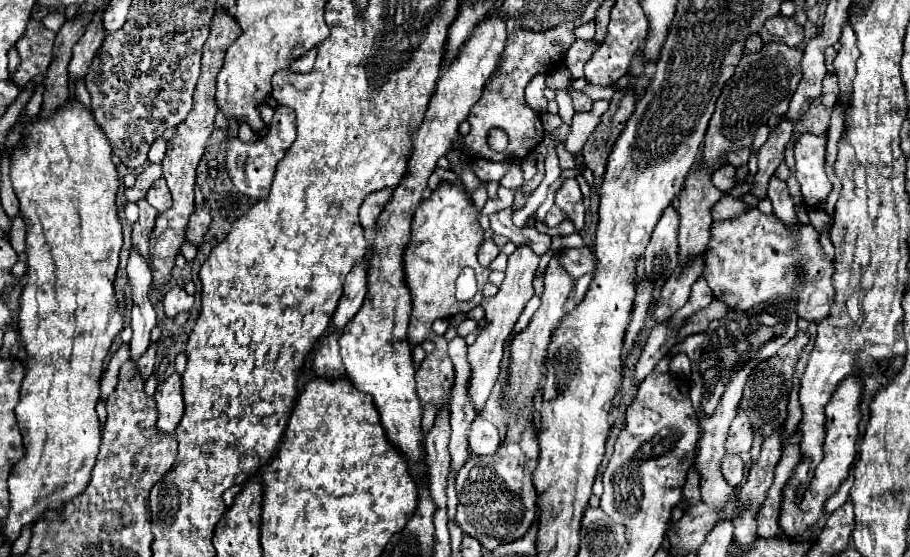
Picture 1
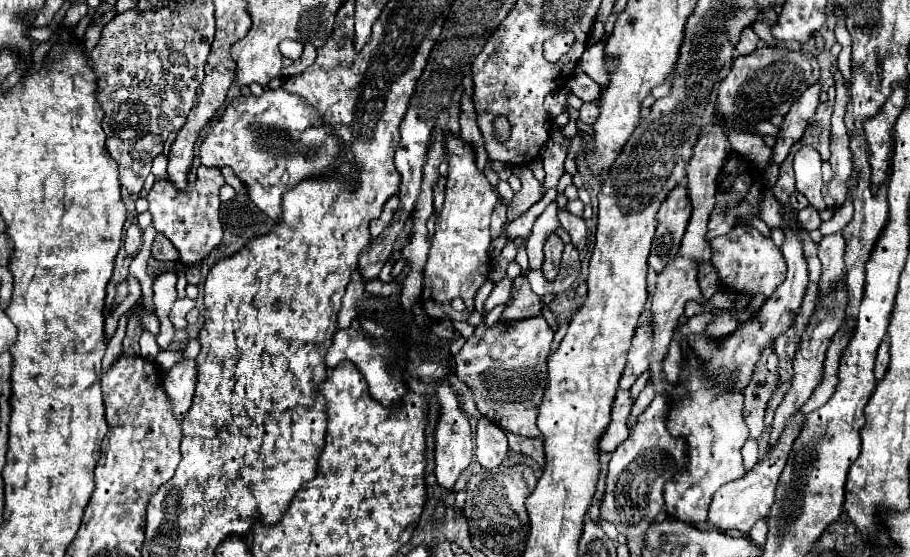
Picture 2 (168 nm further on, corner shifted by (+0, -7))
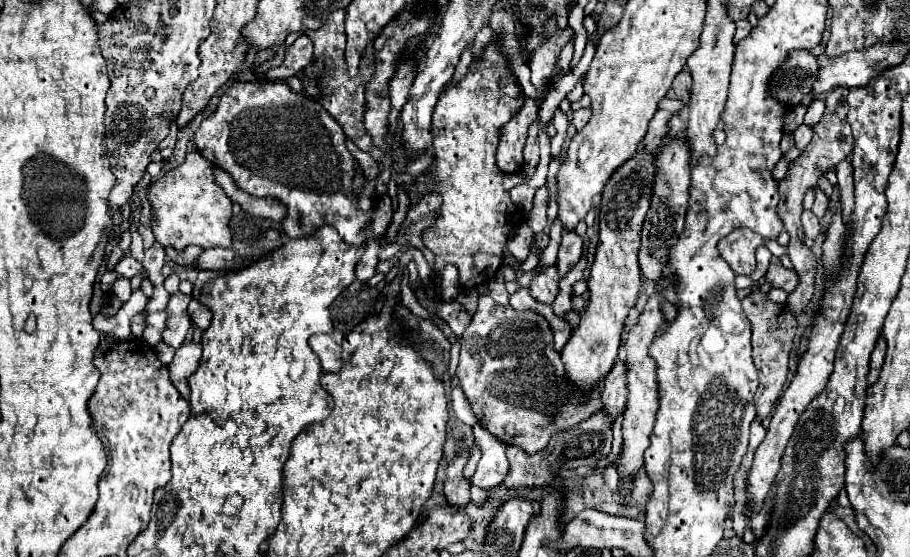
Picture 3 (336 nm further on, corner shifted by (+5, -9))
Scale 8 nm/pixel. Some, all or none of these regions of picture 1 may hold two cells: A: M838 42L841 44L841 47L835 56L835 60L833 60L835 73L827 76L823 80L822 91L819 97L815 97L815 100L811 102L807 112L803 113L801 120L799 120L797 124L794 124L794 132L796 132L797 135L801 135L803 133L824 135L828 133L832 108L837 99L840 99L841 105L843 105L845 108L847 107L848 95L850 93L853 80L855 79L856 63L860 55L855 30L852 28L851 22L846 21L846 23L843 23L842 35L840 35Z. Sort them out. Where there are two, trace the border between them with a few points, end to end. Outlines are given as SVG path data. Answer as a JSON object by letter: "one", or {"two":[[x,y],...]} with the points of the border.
{"A":{"two":[[835,73],[837,86],[839,98]]}}

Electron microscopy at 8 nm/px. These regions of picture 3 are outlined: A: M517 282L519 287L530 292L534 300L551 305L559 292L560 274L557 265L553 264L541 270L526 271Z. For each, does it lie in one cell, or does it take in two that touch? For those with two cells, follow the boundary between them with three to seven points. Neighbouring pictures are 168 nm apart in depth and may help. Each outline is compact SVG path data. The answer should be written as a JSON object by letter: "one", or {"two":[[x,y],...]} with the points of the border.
{"A":"one"}

